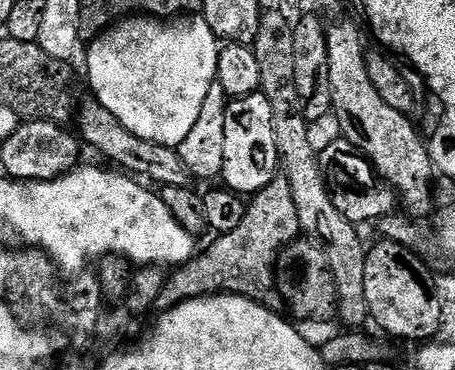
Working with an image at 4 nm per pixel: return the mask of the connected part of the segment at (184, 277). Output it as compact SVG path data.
M277 177L246 204L244 221L231 231L223 231L206 252L186 263L179 263L167 274L153 310L171 311L193 299L205 299L223 293L242 295L271 309L283 306L274 281L278 252L303 234L290 187L285 178Z

